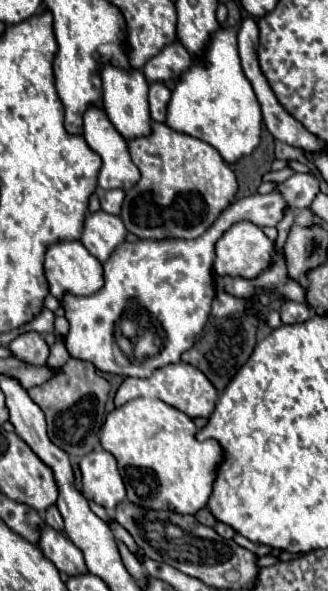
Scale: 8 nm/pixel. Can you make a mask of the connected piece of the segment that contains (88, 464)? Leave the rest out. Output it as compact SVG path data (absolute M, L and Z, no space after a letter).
M104 449L92 451L80 459L82 473L82 491L84 495L112 511L120 501L124 501L126 491L122 477L118 475L116 459Z

